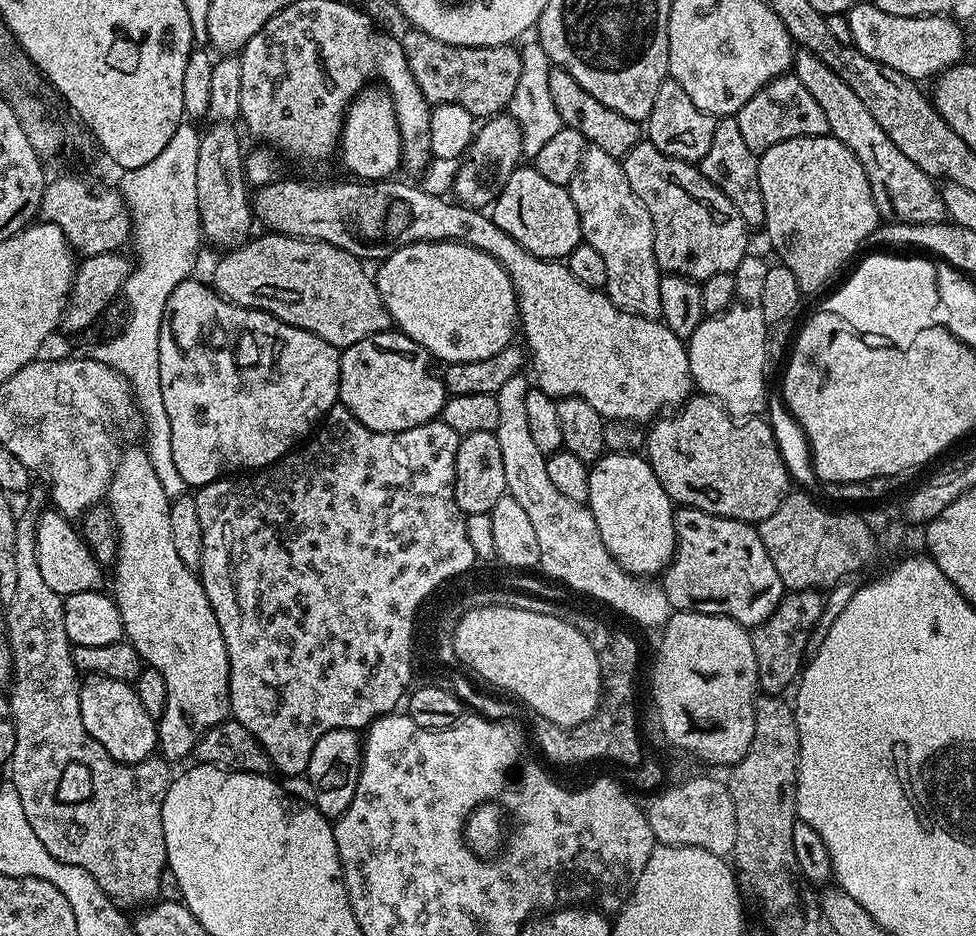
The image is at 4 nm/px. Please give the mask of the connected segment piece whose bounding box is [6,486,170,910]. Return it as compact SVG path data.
M44 486L39 487L29 487L26 493L28 508L32 512L23 513L21 511L16 518L16 529L14 530L14 570L18 570L18 586L16 587L14 598L7 601L6 604L6 608L8 608L8 613L6 613L8 641L10 642L10 650L12 651L10 689L12 688L13 692L10 692L10 703L12 705L12 725L16 731L14 754L10 761L10 769L12 768L10 783L16 787L18 794L22 798L22 810L26 810L26 818L30 822L30 827L34 829L34 834L38 834L38 842L42 842L42 846L46 846L46 850L50 850L50 854L54 854L54 858L58 858L58 862L66 862L70 866L82 866L82 870L86 870L86 874L90 874L90 878L94 878L94 882L98 882L98 886L102 886L104 893L121 909L129 910L128 908L136 907L136 909L139 909L141 906L151 905L159 897L162 874L168 867L166 834L162 830L162 802L166 798L166 790L170 783L170 775L168 776L170 764L169 761L163 758L149 758L137 764L118 762L114 758L110 758L110 754L106 754L104 747L89 734L82 722L82 706L80 705L82 676L81 673L76 671L76 667L74 666L74 658L72 657L74 645L69 642L68 635L66 634L64 597L58 595L54 590L50 590L49 584L42 579L41 568L38 567L36 523L40 518L40 513L45 511L50 504L49 489Z

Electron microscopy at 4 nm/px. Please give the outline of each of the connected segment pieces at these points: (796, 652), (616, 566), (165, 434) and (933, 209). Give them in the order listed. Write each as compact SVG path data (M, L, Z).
M801 588L789 591L780 600L774 614L770 614L766 622L751 629L754 658L758 662L758 678L760 679L758 688L761 693L780 696L788 687L791 689L797 683L802 672L802 665L806 660L806 653L809 651L808 643L814 640L816 623L822 618L824 598L825 593L820 590Z
M521 374L510 378L502 385L502 390L495 392L498 402L495 433L498 447L502 450L502 470L506 470L507 495L518 498L538 537L539 567L544 568L546 575L561 580L566 587L609 604L614 611L629 616L634 623L659 629L667 624L668 617L674 611L663 587L651 579L633 575L618 563L610 550L606 550L602 534L598 534L598 522L594 522L594 514L588 509L587 503L579 504L566 498L566 494L561 494L554 487L554 482L550 482L550 474L546 474L545 453L538 450L530 434L526 414L530 380L526 376Z
M181 122L178 130L174 130L174 138L166 142L158 158L146 162L146 166L127 169L121 175L124 177L118 183L118 191L132 219L130 244L136 247L132 273L126 278L122 293L123 299L128 299L128 321L113 340L96 344L86 352L87 359L110 366L128 381L139 419L144 419L143 443L150 466L154 466L154 474L158 474L158 482L162 482L162 490L166 490L170 498L185 495L186 485L182 474L178 474L178 466L174 466L170 446L170 417L162 403L162 374L158 370L158 338L166 302L174 292L174 286L193 275L192 267L202 245L198 214L199 145L197 125Z
M800 48L795 53L791 71L800 79L802 86L806 86L810 94L814 94L814 102L822 106L822 114L826 114L830 135L845 144L858 158L858 162L862 162L881 217L891 218L902 224L939 224L945 219L944 203L940 197L937 181L927 176L918 166L914 166L914 162L910 162L910 158L906 158L906 154L902 154L902 150L898 150L898 146L890 142L890 134L886 134L886 130L878 126L874 114L870 114L862 98L858 98L858 94L854 94L854 90L850 90L850 86L846 86L846 82L842 82L842 78L838 78L838 74L834 74L834 70L830 70L830 66L822 62L822 58L818 58L818 54L806 48Z

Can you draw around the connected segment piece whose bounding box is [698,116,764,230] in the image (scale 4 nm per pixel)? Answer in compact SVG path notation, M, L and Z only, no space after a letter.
M726 116L716 120L714 126L714 142L710 150L706 150L704 159L699 161L698 167L709 182L718 186L730 202L742 214L749 229L756 230L764 223L764 203L762 202L762 186L758 186L758 156L746 146L742 138L742 130L738 130L735 116Z

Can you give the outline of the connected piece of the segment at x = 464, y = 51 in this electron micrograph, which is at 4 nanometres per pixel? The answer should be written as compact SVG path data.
M414 27L399 37L410 74L418 82L418 90L428 99L429 105L456 103L465 107L475 118L491 118L507 109L518 87L522 74L521 49L515 43L502 46L454 46L430 38L430 34Z

